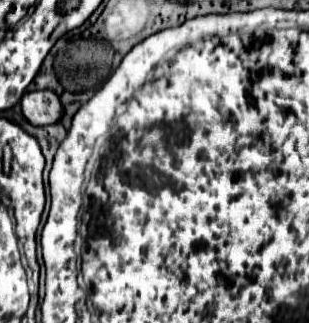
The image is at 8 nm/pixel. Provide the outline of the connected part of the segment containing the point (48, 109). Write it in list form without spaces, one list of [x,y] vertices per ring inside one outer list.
[[[30,91],[22,97],[22,113],[32,125],[46,127],[62,119],[64,107],[54,91]]]

